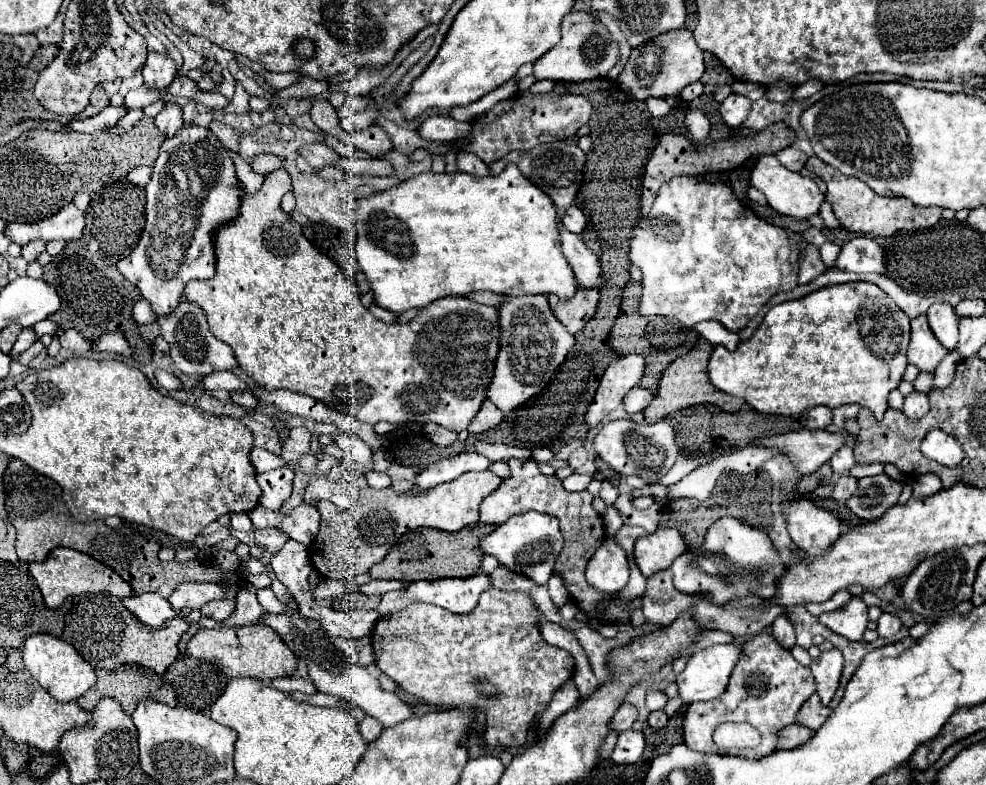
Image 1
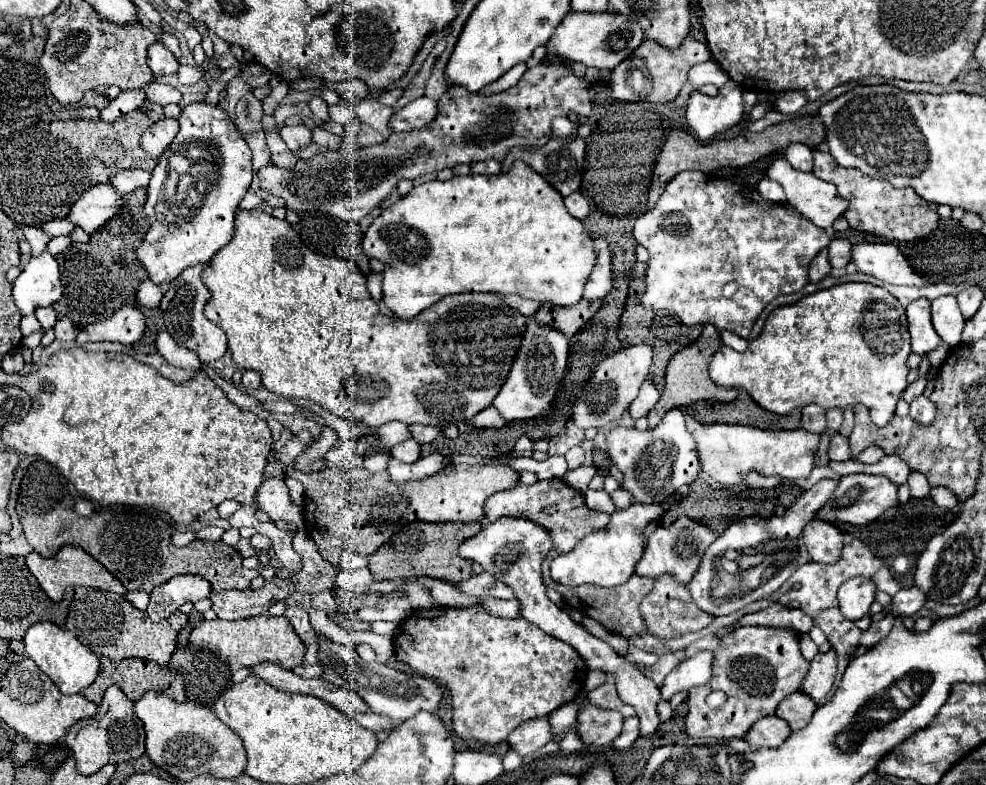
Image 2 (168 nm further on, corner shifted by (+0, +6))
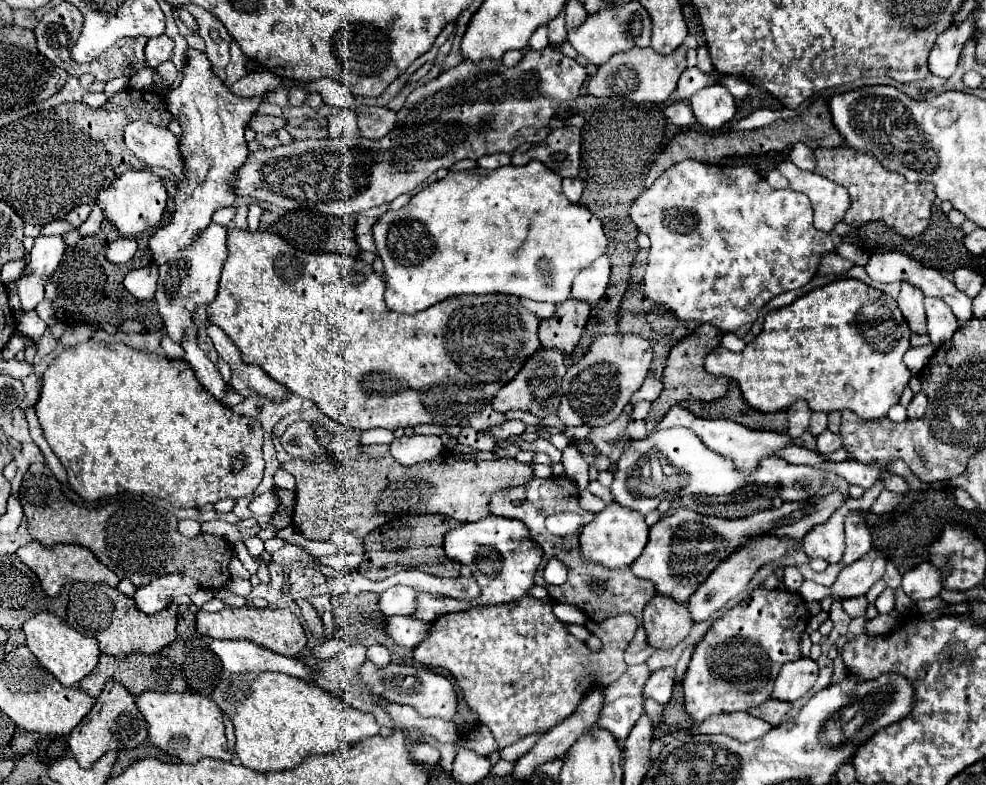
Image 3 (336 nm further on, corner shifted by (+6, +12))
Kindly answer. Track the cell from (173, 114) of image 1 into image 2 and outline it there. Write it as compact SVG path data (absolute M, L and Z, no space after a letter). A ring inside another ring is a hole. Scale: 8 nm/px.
M161 118L151 128L147 128L141 136L141 146L153 156L161 156L163 150L173 142L179 132L179 122L175 118Z

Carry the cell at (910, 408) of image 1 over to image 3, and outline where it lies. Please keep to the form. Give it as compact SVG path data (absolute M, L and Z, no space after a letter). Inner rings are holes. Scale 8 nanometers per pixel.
M923 392L915 394L915 398L911 400L911 404L909 404L909 408L907 408L907 412L909 412L909 418L911 418L911 420L915 420L915 418L921 418L921 416L925 414L925 408L927 408L927 404L929 404L929 400L927 400L927 396L925 396Z

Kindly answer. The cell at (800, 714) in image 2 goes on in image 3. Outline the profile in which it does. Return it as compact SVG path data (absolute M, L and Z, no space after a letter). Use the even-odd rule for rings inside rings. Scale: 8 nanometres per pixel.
M767 700L765 704L757 706L757 708L749 708L747 714L763 718L765 722L769 722L771 726L777 726L781 722L781 718L789 712L791 704L789 702L781 702L781 700Z

